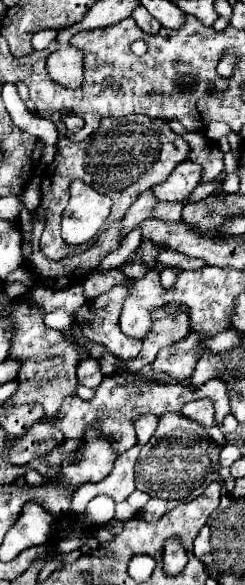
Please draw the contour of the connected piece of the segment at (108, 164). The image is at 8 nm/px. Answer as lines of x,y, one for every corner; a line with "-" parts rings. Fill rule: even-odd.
126,115
126,117
110,117
100,123
100,129
88,139
74,143
68,137
60,135
58,151
54,161
50,163
46,177
42,179
42,203
46,211
46,227
40,239
40,249
48,259
60,259
58,247
58,227
60,215
64,207
60,201
68,201
68,187
74,179
82,179
98,191
104,191
112,199
112,219
122,219
128,207
136,201
136,195
142,191
162,183
172,169
188,159
188,143
170,131
170,127
162,119
150,119
144,115

